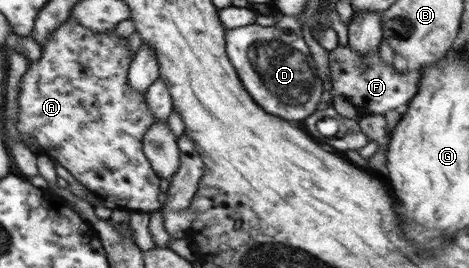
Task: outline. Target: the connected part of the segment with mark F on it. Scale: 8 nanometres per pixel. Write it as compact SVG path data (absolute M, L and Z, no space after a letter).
M338 46L329 52L330 74L332 74L331 94L342 95L345 100L368 115L384 116L386 112L396 112L400 106L407 105L419 89L423 77L420 70L407 73L396 73L393 67L384 65L380 59L379 50L371 56L361 56L351 46Z

